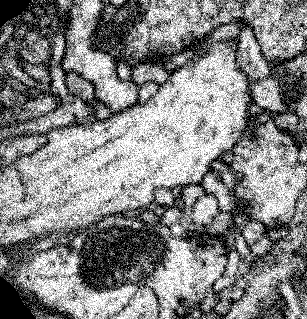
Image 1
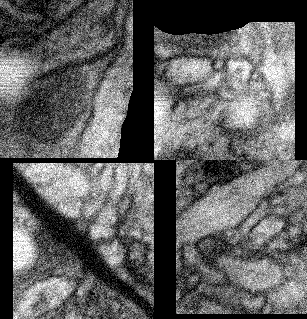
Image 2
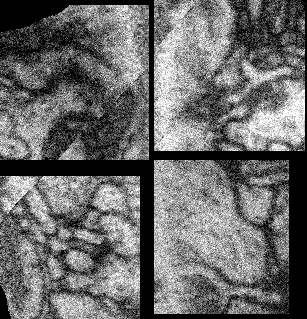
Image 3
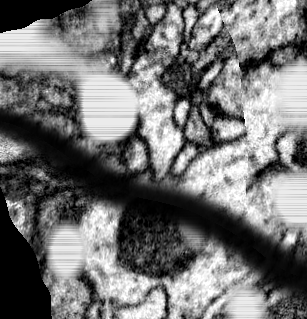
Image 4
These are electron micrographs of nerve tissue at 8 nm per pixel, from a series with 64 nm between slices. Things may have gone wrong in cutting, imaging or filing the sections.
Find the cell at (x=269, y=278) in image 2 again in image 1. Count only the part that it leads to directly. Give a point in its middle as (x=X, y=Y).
(x=206, y=208)

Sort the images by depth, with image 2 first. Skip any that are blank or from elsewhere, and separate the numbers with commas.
2, 3, 4, 1

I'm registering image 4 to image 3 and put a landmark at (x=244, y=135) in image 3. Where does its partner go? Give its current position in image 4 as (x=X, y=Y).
(x=164, y=156)

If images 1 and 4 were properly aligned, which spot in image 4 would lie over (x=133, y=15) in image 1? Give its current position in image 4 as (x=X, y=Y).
(x=206, y=67)

